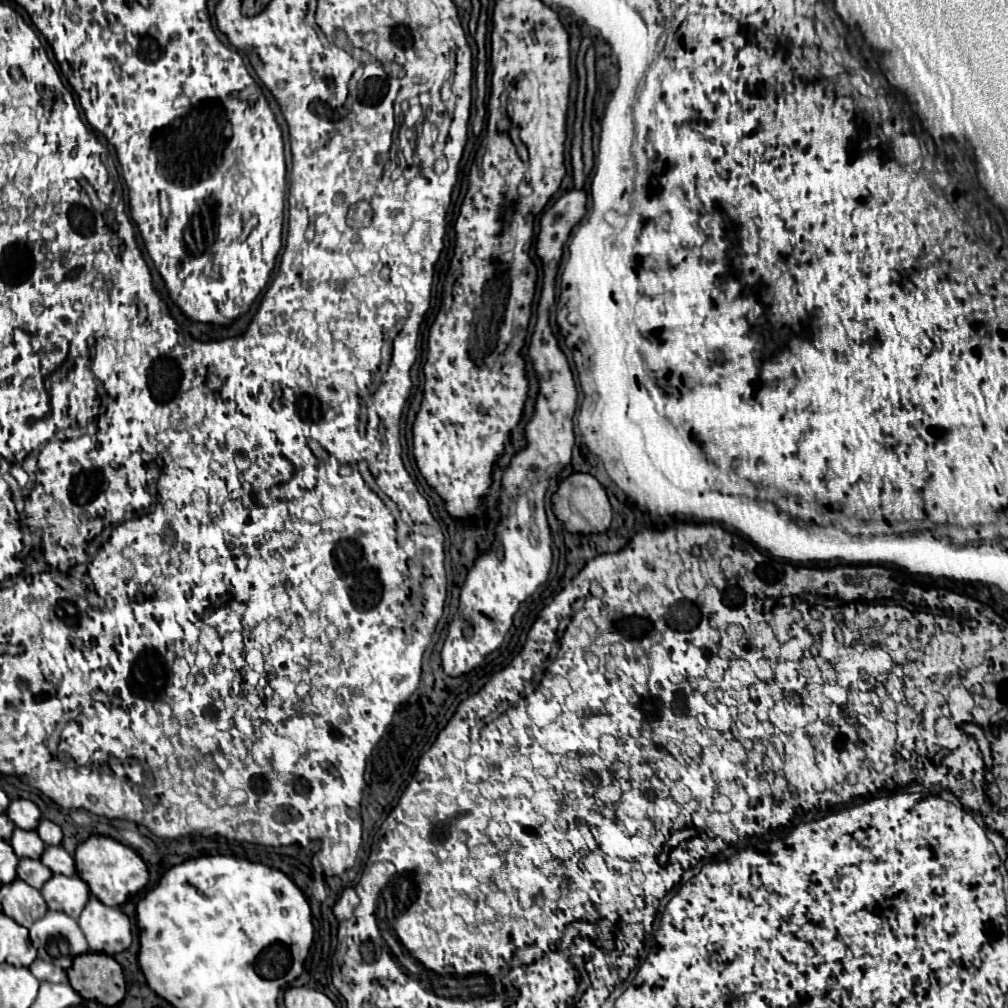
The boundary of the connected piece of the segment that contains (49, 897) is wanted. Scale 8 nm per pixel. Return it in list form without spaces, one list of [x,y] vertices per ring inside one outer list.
[[[52,875],[40,889],[40,893],[44,893],[48,909],[68,913],[68,917],[76,919],[80,917],[84,905],[90,899],[90,889],[78,875]]]

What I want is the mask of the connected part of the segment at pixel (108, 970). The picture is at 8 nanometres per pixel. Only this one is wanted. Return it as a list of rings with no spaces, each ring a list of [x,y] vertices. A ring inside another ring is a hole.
[[[84,953],[74,957],[74,965],[66,973],[70,985],[84,999],[110,1007],[124,999],[126,981],[122,967],[106,953]]]

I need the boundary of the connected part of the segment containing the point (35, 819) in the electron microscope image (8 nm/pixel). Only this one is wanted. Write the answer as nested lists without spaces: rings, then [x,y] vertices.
[[[16,799],[8,805],[6,809],[6,815],[14,821],[16,827],[20,829],[36,829],[36,825],[40,823],[40,811],[38,807],[28,801],[28,799]]]

